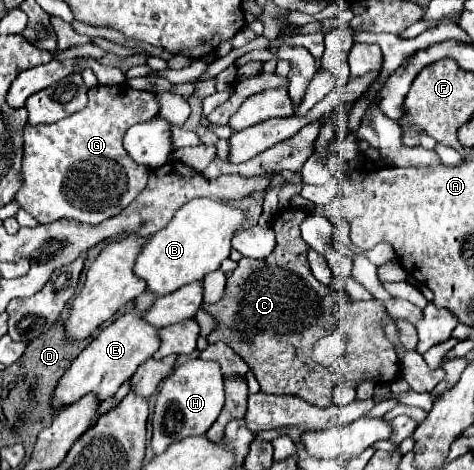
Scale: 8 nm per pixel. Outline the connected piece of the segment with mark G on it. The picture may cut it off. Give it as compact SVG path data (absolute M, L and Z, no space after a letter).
M128 84L118 86L96 86L88 92L88 104L82 112L70 114L52 124L40 124L24 128L24 168L22 188L18 190L16 202L28 210L40 224L48 224L60 218L72 218L86 224L98 224L110 216L116 216L126 208L148 184L150 168L134 164L122 146L124 134L130 126L150 120L158 114L156 94L140 92Z

